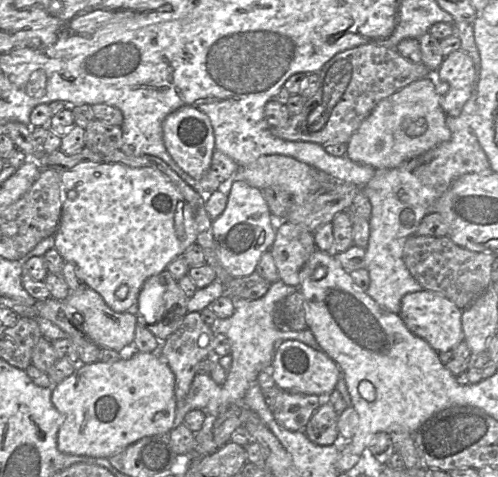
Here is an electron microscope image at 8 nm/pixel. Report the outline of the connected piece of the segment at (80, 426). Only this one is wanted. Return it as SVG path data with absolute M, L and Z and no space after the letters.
M137 352L130 359L84 364L72 375L54 385L51 401L64 415L64 421L57 434L58 450L66 454L108 459L145 436L170 432L176 411L175 376L160 356Z

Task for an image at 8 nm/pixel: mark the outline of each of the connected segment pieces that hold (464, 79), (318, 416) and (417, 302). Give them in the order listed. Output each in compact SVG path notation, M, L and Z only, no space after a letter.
M462 50L444 57L437 71L429 77L441 96L440 104L448 116L458 116L471 96L475 67L472 58Z
M330 402L322 403L304 428L304 433L313 443L321 446L334 444L338 436L338 414Z
M422 289L403 296L399 316L412 333L424 339L435 351L450 351L464 340L461 324L462 311L445 296Z

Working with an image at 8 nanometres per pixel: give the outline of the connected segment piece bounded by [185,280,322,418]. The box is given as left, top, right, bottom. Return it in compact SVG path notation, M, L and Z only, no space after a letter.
M278 280L272 283L267 293L257 300L235 301L235 311L231 317L216 318L210 328L214 334L223 334L228 338L231 345L231 367L227 372L225 383L222 385L218 385L210 375L196 374L185 399L187 411L201 409L206 418L207 413L214 415L213 417L225 413L231 405L237 405L240 408L246 407L247 391L254 383L258 383L257 377L261 371L270 370L275 352L285 340L301 341L315 350L322 351L308 328L302 331L293 331L281 329L277 323L279 303L296 291L299 291L298 287L286 285Z

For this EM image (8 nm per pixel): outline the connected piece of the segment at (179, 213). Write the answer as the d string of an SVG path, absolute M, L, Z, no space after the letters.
M115 162L88 163L60 173L62 215L55 235L55 249L76 268L77 277L95 290L115 312L131 311L144 282L196 243L197 228L190 205L161 171Z

